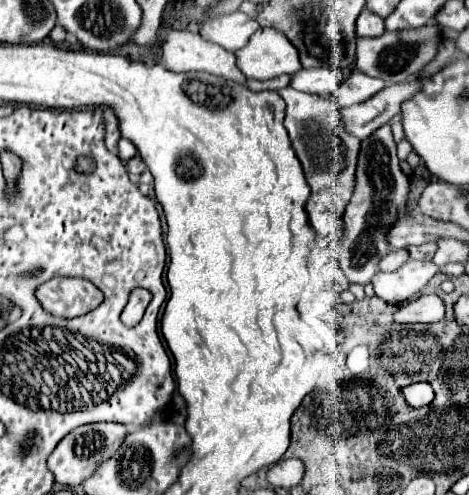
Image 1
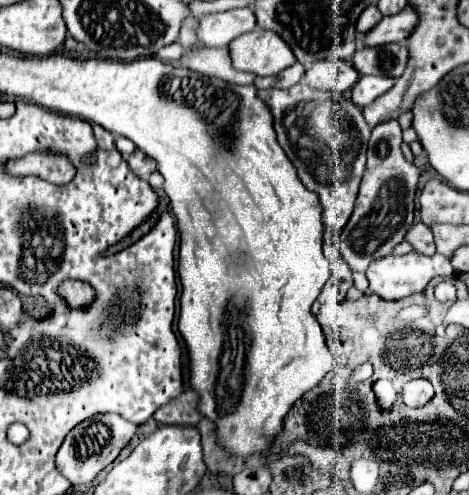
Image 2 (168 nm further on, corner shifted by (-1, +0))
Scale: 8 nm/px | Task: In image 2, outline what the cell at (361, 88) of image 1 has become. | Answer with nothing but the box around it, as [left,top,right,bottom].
[351,75,395,108]

